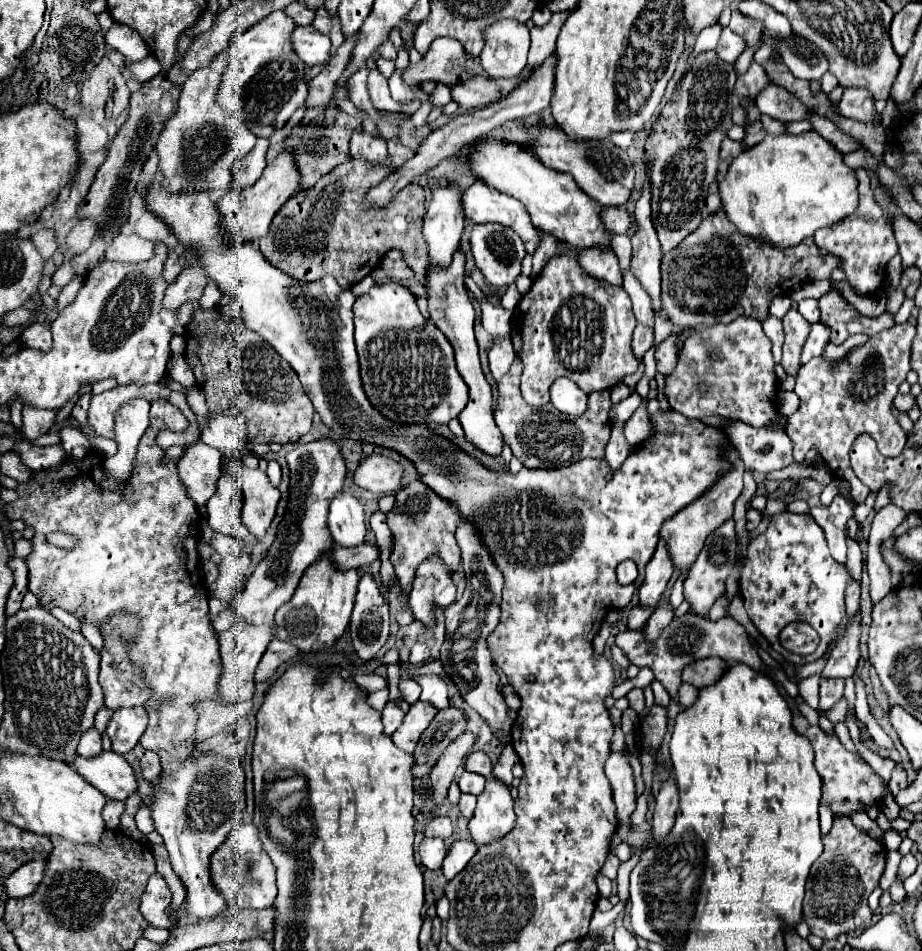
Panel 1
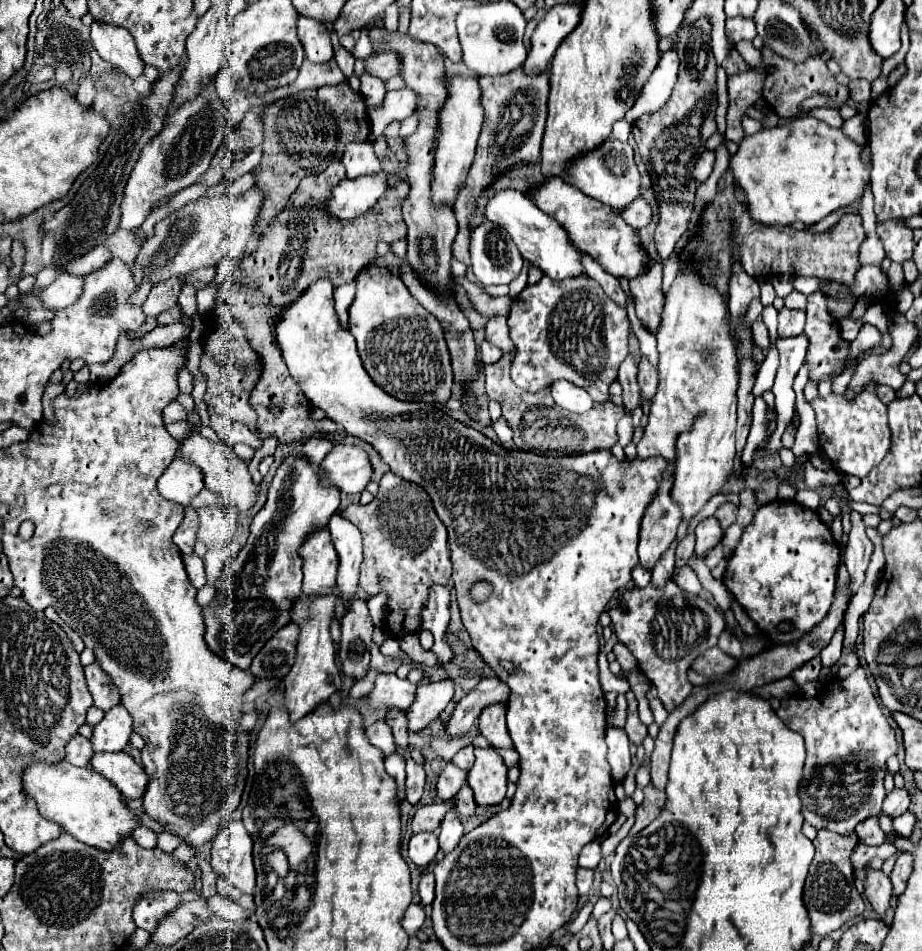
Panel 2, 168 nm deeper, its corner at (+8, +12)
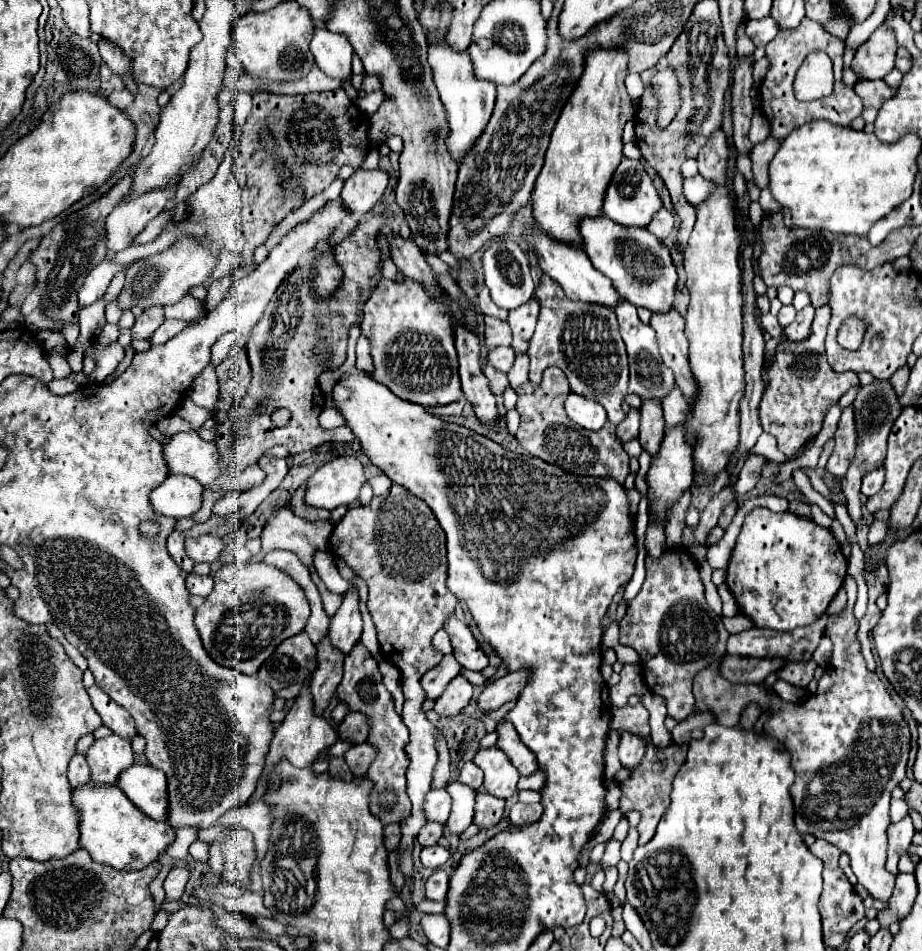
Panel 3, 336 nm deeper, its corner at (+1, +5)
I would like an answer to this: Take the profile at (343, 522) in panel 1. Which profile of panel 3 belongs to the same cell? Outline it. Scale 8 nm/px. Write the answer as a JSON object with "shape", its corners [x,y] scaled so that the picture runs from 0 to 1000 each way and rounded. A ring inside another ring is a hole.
{"shape":[[[381,617],[372,626],[372,634],[368,642],[359,649],[357,676],[361,676],[361,680],[366,680],[370,687],[376,689],[387,678],[392,664],[394,664],[394,651],[389,642],[389,626]]]}

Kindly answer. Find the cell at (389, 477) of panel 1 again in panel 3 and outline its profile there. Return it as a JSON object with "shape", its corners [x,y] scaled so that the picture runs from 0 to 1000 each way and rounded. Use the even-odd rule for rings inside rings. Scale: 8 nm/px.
{"shape":[[[363,481],[344,493],[331,508],[331,531],[361,537],[368,531],[383,531],[396,508],[394,489],[385,481]]]}

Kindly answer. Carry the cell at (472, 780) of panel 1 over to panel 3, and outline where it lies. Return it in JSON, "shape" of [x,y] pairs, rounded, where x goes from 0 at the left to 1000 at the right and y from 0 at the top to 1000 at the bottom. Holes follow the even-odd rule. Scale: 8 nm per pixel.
{"shape":[[[483,830],[476,832],[465,832],[461,836],[461,844],[459,844],[459,857],[463,863],[472,863],[472,865],[485,865],[487,861],[487,849],[489,849],[489,840],[487,834]]]}

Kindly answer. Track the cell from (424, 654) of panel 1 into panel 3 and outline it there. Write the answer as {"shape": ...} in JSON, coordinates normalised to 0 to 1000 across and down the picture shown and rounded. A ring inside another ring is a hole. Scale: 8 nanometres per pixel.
{"shape":[[[478,661],[478,664],[474,664],[474,668],[470,670],[470,678],[478,685],[478,687],[487,687],[487,685],[491,685],[489,682],[489,672],[487,672],[487,668]]]}

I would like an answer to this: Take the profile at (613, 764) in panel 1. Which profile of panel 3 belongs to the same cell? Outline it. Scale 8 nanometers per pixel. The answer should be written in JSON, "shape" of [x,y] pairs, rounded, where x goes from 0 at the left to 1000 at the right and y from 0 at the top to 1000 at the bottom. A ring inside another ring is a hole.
{"shape":[[[676,771],[674,781],[671,781],[671,798],[676,807],[691,807],[691,802],[697,798],[702,788],[702,777],[693,775],[689,771]]]}

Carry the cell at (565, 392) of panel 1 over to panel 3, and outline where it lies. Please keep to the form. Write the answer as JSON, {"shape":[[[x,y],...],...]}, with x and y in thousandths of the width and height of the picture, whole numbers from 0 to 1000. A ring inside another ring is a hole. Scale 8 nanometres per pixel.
{"shape":[[[619,413],[615,417],[613,434],[621,445],[626,445],[628,449],[639,451],[639,453],[648,453],[658,445],[656,430],[648,422],[634,420],[632,415],[626,415],[626,413]]]}

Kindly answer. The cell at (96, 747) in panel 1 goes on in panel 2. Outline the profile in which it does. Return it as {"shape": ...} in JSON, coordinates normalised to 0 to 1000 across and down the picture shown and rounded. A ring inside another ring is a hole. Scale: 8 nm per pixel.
{"shape":[[[82,772],[72,784],[72,797],[69,799],[80,803],[80,805],[95,805],[95,799],[100,797],[100,793],[102,793],[102,789],[98,787],[98,778]]]}

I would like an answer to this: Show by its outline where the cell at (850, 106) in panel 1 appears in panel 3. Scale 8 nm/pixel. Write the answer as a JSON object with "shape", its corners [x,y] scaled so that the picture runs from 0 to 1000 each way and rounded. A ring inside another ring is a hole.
{"shape":[[[932,83],[927,87],[927,98],[936,104],[936,110],[938,113],[956,113],[962,104],[966,104],[969,100],[973,100],[973,94],[971,91],[964,91],[958,83]]]}

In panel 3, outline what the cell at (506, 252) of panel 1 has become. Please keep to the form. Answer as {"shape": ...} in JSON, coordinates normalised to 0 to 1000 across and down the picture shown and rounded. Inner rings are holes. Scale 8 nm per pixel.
{"shape":[[[539,251],[526,264],[526,268],[524,268],[524,289],[526,289],[526,300],[533,306],[535,319],[539,323],[548,325],[548,327],[556,327],[556,325],[565,323],[580,308],[580,298],[578,298],[576,285],[574,285],[574,272],[565,264],[565,260],[559,258],[556,253],[552,253],[552,251]]]}

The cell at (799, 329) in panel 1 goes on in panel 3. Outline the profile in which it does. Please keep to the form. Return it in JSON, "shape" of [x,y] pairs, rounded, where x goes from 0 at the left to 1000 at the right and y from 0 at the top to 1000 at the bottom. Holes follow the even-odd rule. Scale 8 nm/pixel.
{"shape":[[[875,321],[871,327],[864,329],[862,338],[851,346],[856,359],[871,359],[871,356],[877,354],[880,340],[882,340],[882,329],[884,329],[884,325],[880,321]]]}

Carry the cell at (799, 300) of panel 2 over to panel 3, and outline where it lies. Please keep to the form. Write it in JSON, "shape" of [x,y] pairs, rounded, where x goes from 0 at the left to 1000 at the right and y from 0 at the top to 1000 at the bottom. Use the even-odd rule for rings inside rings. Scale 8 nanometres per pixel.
{"shape":[[[860,321],[847,323],[847,327],[843,329],[843,335],[845,335],[845,342],[847,342],[849,346],[851,346],[854,342],[858,342],[860,335],[862,335],[862,325],[860,325]]]}

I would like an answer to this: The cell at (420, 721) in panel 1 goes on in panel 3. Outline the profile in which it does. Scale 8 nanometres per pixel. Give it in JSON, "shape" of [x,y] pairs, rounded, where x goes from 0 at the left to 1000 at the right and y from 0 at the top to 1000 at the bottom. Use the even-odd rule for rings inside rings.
{"shape":[[[496,710],[480,727],[480,731],[474,735],[472,748],[474,752],[496,752],[500,750],[502,743],[509,741],[511,733],[513,733],[513,720],[502,710]]]}

